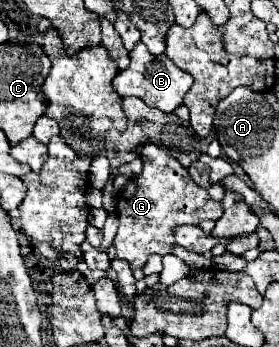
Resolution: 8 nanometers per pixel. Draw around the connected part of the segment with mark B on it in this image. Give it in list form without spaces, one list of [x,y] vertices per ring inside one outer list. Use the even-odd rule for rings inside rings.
[[[141,41],[133,47],[133,51],[129,55],[131,55],[131,65],[125,71],[119,71],[115,75],[113,89],[121,97],[135,95],[135,97],[143,99],[149,107],[155,107],[159,111],[165,111],[165,113],[175,111],[183,103],[185,93],[191,89],[193,77],[187,71],[181,71],[173,61],[169,61],[167,55],[151,55],[149,49]]]

